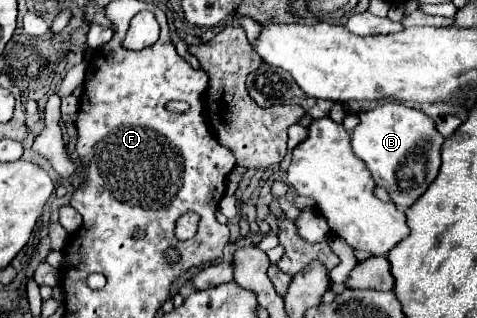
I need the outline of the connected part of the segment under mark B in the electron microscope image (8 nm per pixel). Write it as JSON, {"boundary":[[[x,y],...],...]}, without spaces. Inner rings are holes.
{"boundary":[[[384,103],[378,105],[372,111],[366,111],[360,117],[360,125],[352,133],[352,149],[354,153],[366,163],[368,171],[372,173],[372,179],[376,185],[382,185],[390,199],[406,211],[412,207],[412,203],[418,201],[418,197],[428,189],[428,185],[436,179],[438,167],[440,167],[440,147],[444,143],[444,137],[434,129],[434,123],[428,115],[422,111],[410,109],[402,103]],[[404,165],[416,167],[414,179],[416,187],[414,189],[398,189],[396,179],[402,171]]]}

